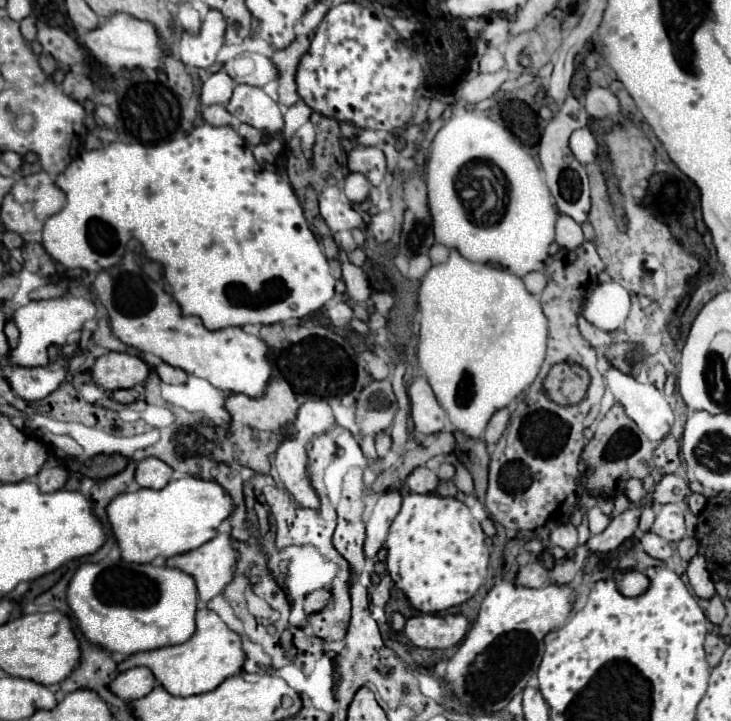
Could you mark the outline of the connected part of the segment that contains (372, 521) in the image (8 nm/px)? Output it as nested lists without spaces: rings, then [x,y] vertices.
[[[388,489],[388,493],[382,493],[370,513],[370,519],[366,523],[366,543],[364,543],[364,553],[366,557],[374,557],[378,549],[384,545],[388,527],[394,521],[396,513],[400,511],[404,493],[400,489]]]

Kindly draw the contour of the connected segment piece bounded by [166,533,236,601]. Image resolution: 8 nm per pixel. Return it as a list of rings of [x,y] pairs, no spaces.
[[[220,533],[194,551],[170,557],[166,565],[192,575],[196,579],[200,599],[210,601],[212,597],[220,595],[232,581],[236,549],[232,549],[230,533]]]

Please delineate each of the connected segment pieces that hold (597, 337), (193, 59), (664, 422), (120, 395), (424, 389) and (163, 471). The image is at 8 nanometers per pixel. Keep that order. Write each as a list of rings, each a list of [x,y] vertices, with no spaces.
[[[578,315],[578,327],[580,327],[582,337],[584,337],[592,347],[610,345],[610,343],[612,343],[612,337],[610,337],[608,333],[604,333],[602,329],[596,329],[592,323],[588,323],[588,321],[584,319],[584,315]]]
[[[208,9],[196,35],[182,31],[178,43],[178,57],[186,63],[186,67],[208,69],[216,61],[216,55],[224,43],[224,33],[224,15],[218,9]]]
[[[612,363],[608,365],[608,371],[606,371],[606,377],[604,379],[606,379],[610,391],[614,393],[616,401],[624,405],[626,415],[636,421],[636,425],[644,431],[644,435],[650,441],[658,443],[664,435],[670,433],[672,423],[674,423],[674,413],[672,413],[672,409],[670,409],[670,405],[666,401],[666,395],[660,389],[656,389],[652,383],[638,383],[632,375],[626,375],[626,373],[618,371]]]
[[[118,389],[116,393],[114,393],[114,399],[118,401],[118,403],[132,403],[132,401],[136,401],[140,397],[140,393],[136,391],[136,389]]]
[[[418,377],[408,387],[408,397],[412,405],[412,421],[418,433],[430,435],[446,429],[446,413],[440,401],[436,401],[436,395],[432,393],[432,387],[428,385],[426,377]]]
[[[156,457],[142,459],[136,467],[136,483],[148,489],[162,489],[172,479],[172,467]]]

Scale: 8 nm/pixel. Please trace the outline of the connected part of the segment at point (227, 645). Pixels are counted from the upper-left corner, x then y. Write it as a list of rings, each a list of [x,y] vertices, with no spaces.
[[[200,609],[196,613],[196,633],[182,645],[174,647],[162,647],[146,653],[136,653],[128,659],[124,659],[118,669],[126,671],[130,667],[142,665],[148,667],[158,683],[176,697],[190,697],[200,695],[216,689],[224,679],[236,675],[242,671],[242,665],[246,661],[246,653],[242,649],[242,639],[236,631],[232,631],[214,611]]]

